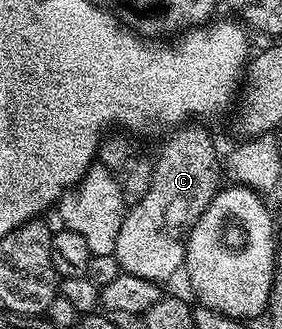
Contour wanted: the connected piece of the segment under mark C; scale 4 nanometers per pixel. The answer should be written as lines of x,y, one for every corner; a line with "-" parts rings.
190,121
183,126
173,128
165,136
166,144
163,145
162,152
154,163
154,172
151,173
150,179
148,178
144,197
127,210
124,225
120,225
120,233
116,237
116,249
112,259
113,262
119,263
122,271
162,285
165,284
165,279
170,279
177,271
179,274
183,270
190,230
194,228
204,209
208,209
212,197
220,190
220,184
223,182
221,179
224,179
224,167
220,159
218,163
218,151
214,148
214,139
202,127
205,126

